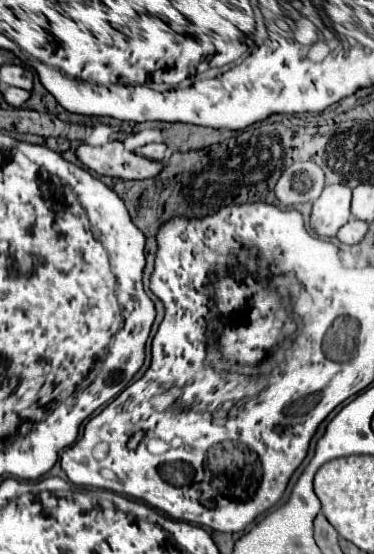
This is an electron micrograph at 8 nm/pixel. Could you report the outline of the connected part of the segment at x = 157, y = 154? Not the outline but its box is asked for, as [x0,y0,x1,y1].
[133,143,165,161]

